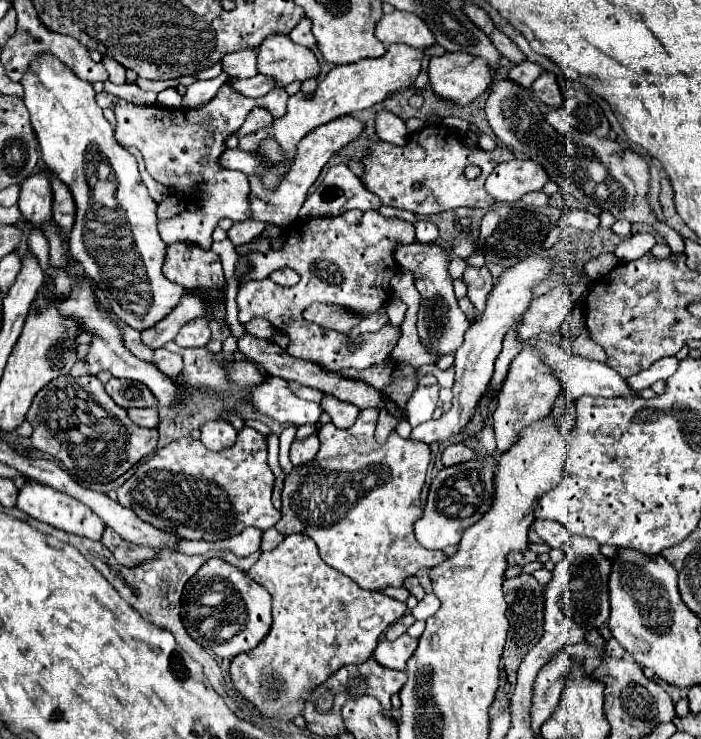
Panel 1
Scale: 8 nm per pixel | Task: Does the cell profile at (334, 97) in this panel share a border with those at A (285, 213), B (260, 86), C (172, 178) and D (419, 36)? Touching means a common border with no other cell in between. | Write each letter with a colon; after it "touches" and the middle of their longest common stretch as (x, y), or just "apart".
A: touches (317, 127)
B: apart
C: touches (286, 109)
D: touches (407, 45)

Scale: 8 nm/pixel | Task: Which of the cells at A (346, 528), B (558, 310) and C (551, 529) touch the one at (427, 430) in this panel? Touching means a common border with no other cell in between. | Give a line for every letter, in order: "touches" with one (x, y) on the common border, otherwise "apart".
A: touches (419, 440)
B: touches (526, 311)
C: apart

